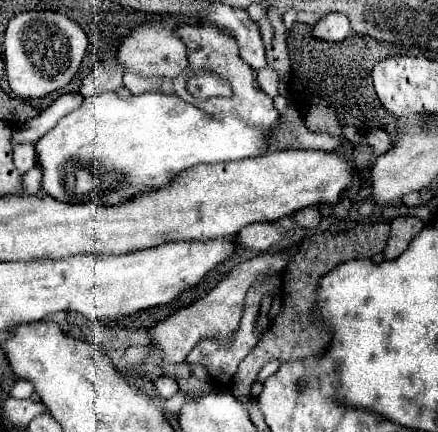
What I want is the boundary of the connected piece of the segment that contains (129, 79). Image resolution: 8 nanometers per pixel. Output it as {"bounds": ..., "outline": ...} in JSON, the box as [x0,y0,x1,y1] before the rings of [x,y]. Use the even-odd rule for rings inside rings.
{"bounds":[123,72,163,94],"outline":[[[125,72],[123,84],[131,90],[131,94],[141,94],[145,90],[161,90],[163,88],[161,78],[145,78],[145,76],[135,74],[135,72]]]}

